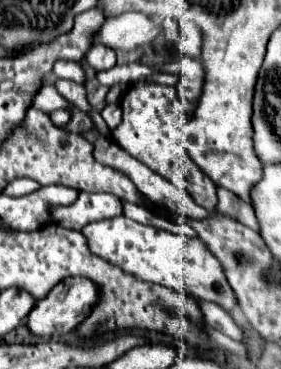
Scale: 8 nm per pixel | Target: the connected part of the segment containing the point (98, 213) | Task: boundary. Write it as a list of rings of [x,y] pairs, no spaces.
[[[81,191],[79,199],[73,205],[53,209],[53,221],[75,231],[81,231],[91,221],[109,219],[117,215],[121,215],[121,201],[111,193]]]

